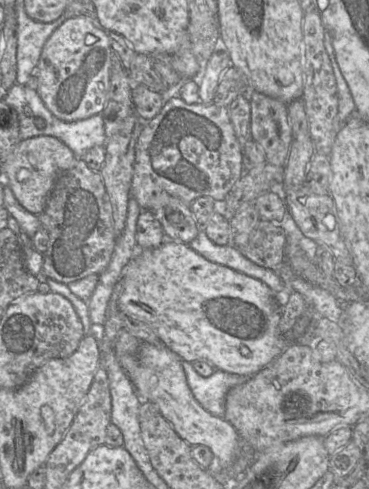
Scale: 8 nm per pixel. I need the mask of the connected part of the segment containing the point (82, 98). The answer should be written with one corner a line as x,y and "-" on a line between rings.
71,17
50,35
35,70
37,92
59,119
72,122
101,114
111,78
111,43
107,32
86,17

